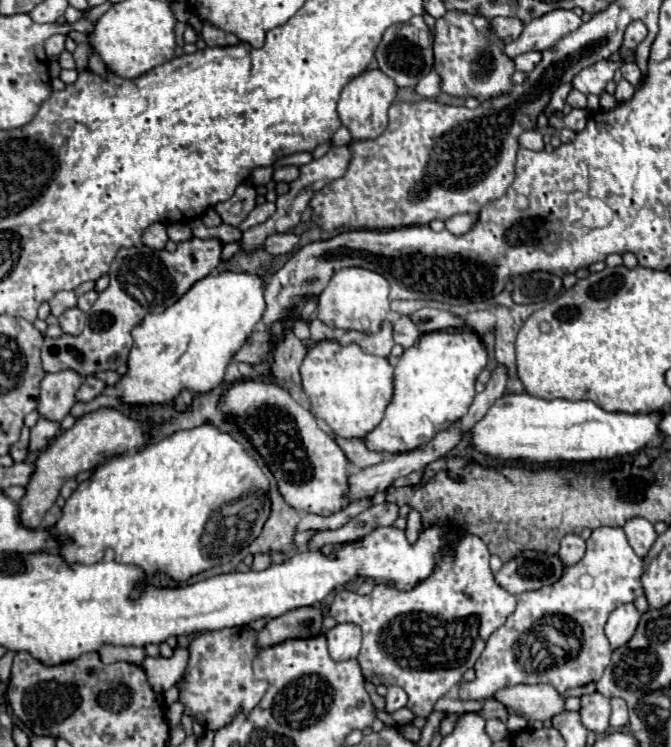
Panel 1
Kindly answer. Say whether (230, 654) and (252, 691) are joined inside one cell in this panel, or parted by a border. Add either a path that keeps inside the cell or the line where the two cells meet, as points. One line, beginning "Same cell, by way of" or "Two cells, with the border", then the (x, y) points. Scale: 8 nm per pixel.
Same cell, by way of (240, 675)

